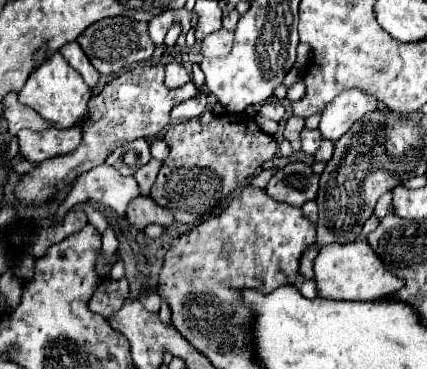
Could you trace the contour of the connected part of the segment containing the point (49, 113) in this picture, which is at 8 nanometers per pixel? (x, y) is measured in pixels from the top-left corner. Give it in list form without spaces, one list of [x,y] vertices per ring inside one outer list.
[[[44,49],[36,53],[36,59],[42,61],[36,71],[28,77],[26,85],[20,91],[20,101],[28,107],[32,107],[42,119],[46,119],[56,129],[70,129],[84,123],[88,113],[88,101],[92,97],[92,89],[84,83],[80,73],[76,73],[68,61],[60,53],[54,53],[50,59],[46,59]]]

